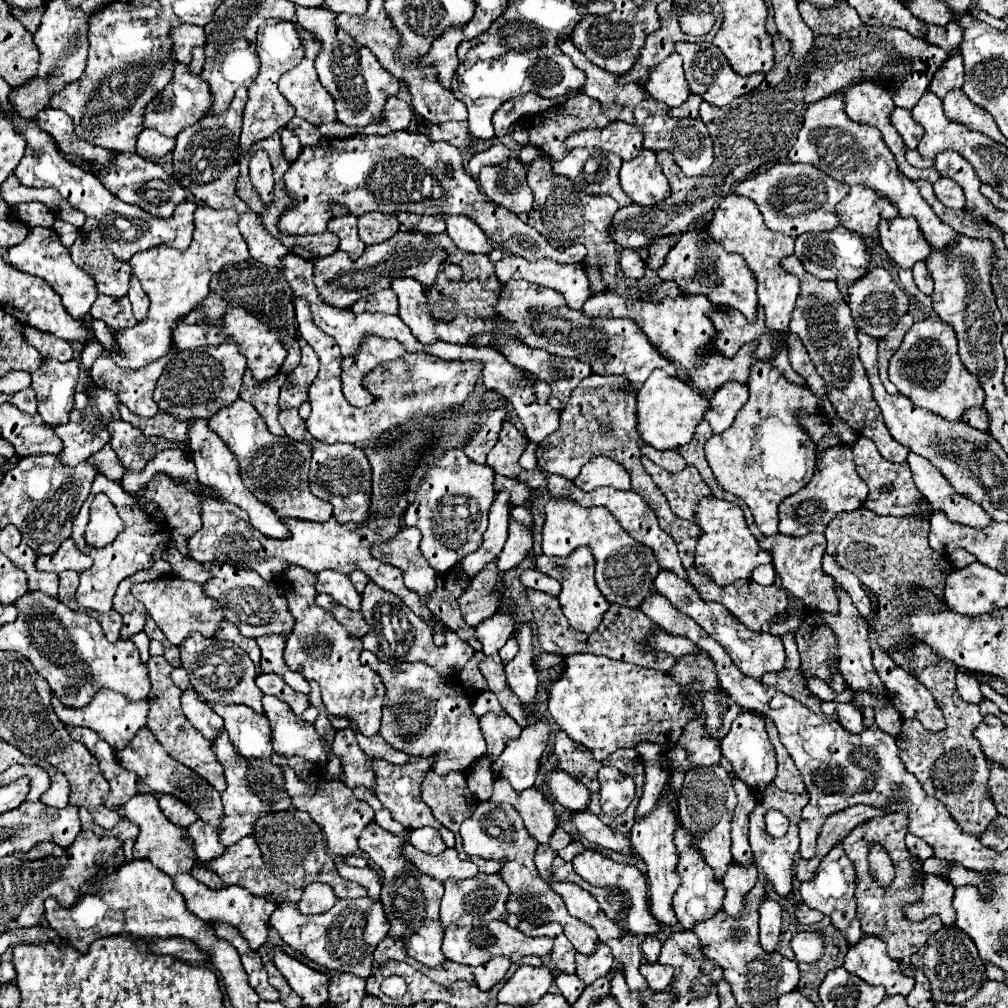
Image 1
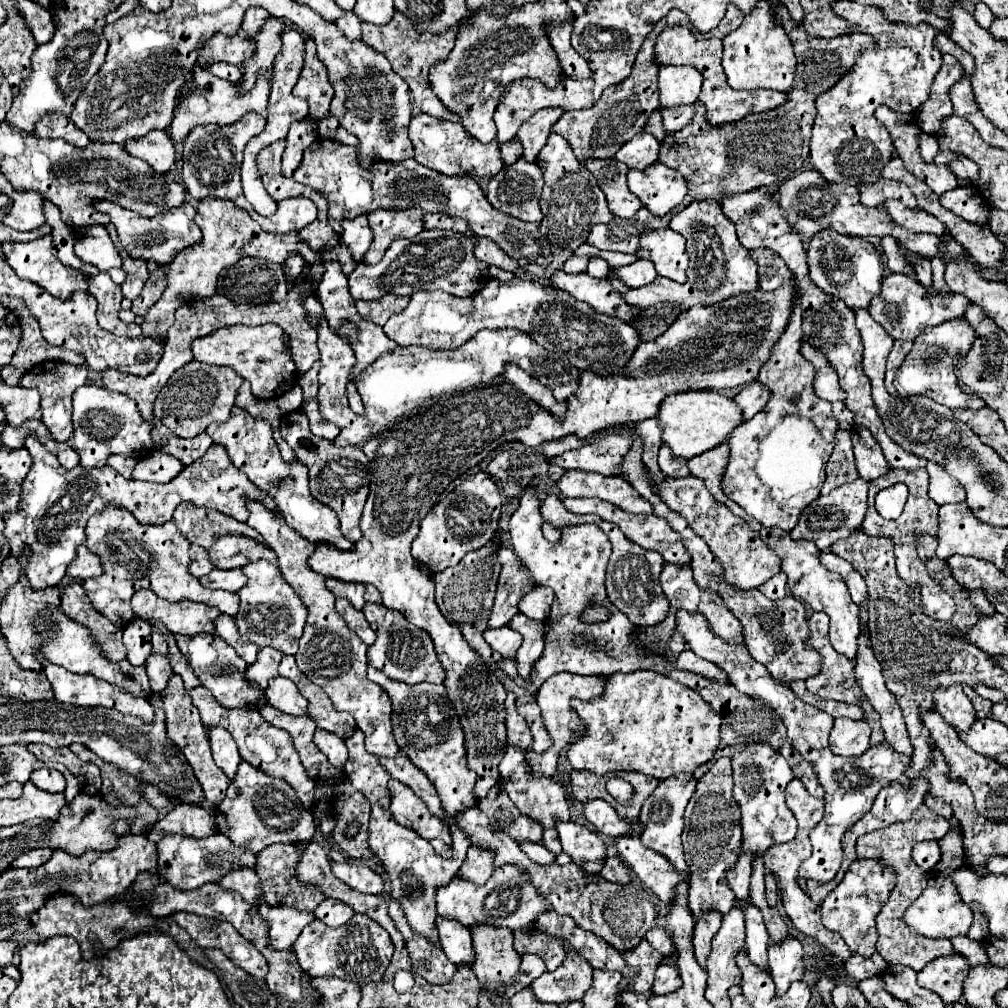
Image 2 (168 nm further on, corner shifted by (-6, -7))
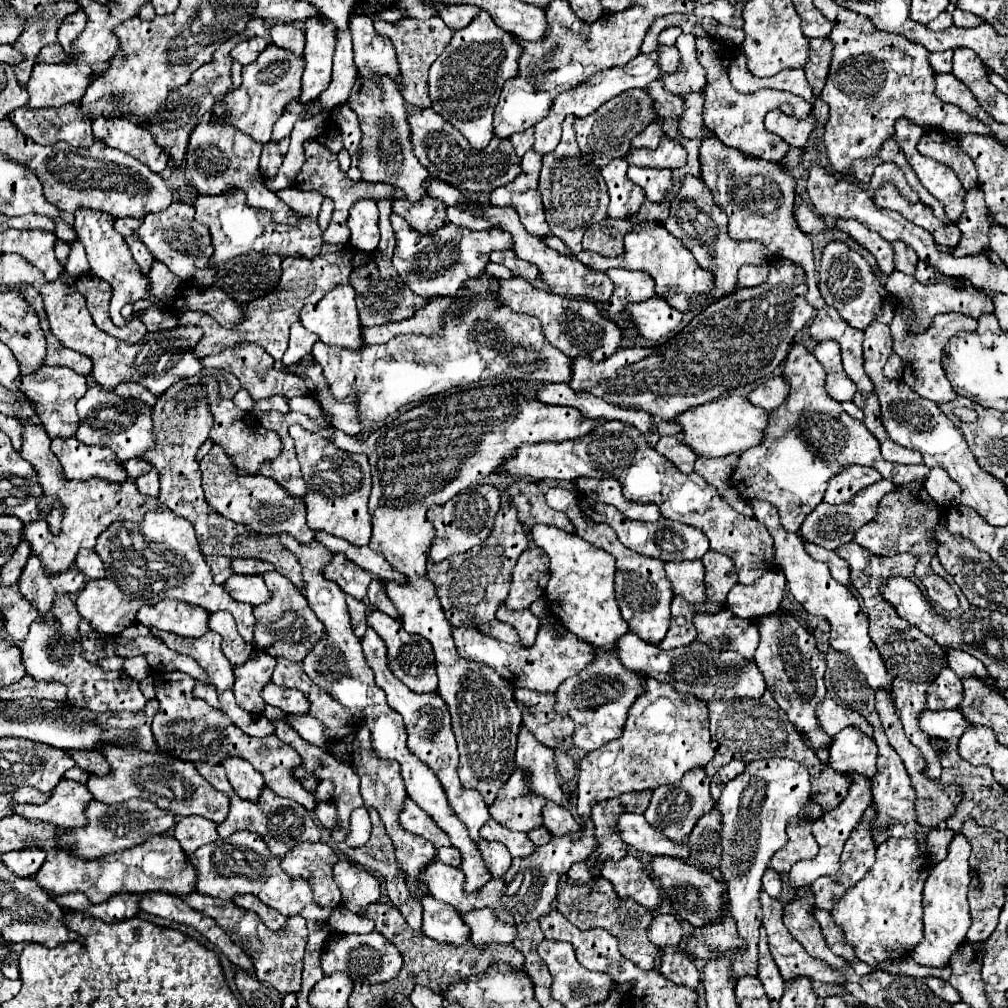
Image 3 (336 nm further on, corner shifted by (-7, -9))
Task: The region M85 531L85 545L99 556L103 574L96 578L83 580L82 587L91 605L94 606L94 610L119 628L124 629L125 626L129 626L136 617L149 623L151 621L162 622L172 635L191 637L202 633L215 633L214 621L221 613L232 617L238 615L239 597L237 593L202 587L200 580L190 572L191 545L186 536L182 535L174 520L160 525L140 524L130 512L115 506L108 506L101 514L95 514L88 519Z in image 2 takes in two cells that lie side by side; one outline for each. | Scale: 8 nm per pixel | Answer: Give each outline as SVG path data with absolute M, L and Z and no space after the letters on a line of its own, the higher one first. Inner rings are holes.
M108 506L101 514L88 519L85 531L85 545L99 556L103 574L83 580L82 587L94 610L119 628L124 629L134 620L131 598L139 589L154 591L168 602L198 602L232 617L238 615L237 593L202 587L200 580L190 572L191 545L174 520L160 525L140 524L130 512Z
M146 589L132 595L131 607L136 618L162 622L172 635L184 637L215 633L214 621L221 614L218 609L198 602L168 602Z

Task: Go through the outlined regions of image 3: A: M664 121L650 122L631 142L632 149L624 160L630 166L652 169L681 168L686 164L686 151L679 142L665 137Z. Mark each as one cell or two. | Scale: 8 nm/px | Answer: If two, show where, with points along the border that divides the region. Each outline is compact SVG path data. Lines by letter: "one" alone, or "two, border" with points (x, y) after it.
A: two, border (664, 136), (655, 148), (640, 146), (632, 148)

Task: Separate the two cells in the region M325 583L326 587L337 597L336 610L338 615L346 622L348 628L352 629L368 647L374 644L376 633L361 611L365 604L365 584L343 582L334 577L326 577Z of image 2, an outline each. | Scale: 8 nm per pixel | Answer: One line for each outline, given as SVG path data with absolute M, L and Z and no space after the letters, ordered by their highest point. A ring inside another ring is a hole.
M326 577L326 587L334 593L335 597L344 597L351 602L357 610L362 610L365 599L365 584L358 582L343 582L334 577Z
M337 597L335 607L338 615L346 622L348 628L352 629L368 647L374 644L376 633L374 633L370 624L368 624L361 610L354 608L351 602L344 597Z

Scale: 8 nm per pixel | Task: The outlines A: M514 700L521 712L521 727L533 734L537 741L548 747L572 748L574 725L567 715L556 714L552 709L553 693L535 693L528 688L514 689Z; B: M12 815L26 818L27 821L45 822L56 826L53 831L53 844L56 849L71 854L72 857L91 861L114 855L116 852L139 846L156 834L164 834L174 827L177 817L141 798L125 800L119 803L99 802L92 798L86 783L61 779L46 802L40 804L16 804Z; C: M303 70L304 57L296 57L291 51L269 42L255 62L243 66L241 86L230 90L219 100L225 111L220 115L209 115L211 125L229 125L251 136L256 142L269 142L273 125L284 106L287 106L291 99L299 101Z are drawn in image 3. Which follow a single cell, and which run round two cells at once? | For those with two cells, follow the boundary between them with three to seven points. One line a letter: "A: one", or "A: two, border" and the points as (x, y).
A: one
B: two, border (93, 800), (83, 808), (85, 821), (82, 825), (57, 828)
C: one

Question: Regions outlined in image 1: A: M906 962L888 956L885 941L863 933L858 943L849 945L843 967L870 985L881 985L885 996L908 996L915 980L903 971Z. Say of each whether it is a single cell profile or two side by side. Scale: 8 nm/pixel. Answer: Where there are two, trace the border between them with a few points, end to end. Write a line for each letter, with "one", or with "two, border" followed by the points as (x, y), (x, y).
A: one

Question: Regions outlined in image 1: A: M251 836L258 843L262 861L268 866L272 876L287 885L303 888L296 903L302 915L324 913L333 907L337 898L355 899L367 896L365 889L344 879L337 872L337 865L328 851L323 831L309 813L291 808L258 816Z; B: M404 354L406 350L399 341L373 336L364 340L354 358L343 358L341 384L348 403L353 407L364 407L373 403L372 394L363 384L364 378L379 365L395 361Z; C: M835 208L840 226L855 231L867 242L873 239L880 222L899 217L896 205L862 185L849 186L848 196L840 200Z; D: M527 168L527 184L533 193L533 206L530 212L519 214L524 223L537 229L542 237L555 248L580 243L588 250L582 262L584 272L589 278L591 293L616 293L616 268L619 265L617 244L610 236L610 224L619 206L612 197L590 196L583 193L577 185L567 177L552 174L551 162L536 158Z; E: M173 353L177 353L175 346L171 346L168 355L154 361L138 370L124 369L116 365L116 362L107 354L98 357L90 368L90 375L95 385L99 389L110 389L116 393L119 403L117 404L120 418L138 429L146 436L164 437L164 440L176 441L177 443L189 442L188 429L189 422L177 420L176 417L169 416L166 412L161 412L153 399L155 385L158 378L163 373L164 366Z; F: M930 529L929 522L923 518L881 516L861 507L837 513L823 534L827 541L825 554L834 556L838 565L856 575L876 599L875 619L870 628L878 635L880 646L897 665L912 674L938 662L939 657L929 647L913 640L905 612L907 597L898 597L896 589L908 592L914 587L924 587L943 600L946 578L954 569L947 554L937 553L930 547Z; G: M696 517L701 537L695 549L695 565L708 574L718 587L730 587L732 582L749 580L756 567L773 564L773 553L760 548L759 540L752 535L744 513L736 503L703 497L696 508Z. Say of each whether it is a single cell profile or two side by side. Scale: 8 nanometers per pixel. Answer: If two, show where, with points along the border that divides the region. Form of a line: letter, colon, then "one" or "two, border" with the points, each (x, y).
A: two, border (302, 887), (314, 881), (324, 882), (333, 890), (337, 897)
B: one
C: one
D: one
E: two, border (119, 402), (123, 402), (133, 412), (141, 416), (154, 416), (158, 409)
F: one
G: one

